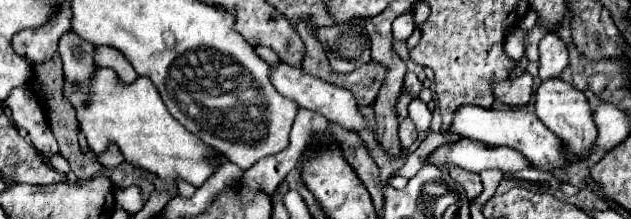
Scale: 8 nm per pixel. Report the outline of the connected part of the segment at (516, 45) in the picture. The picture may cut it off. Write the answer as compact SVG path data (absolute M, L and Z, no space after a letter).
M516 28L516 32L512 32L512 38L506 38L506 54L514 60L520 60L524 48L526 48L526 34Z

